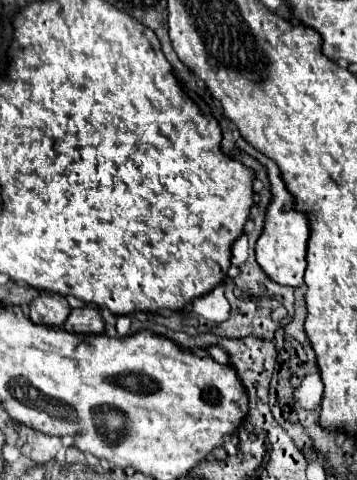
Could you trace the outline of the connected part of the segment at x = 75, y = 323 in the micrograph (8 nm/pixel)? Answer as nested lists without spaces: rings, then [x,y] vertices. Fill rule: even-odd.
[[[94,305],[72,309],[70,317],[64,323],[64,329],[70,333],[104,333],[104,321],[100,317],[100,309]]]

